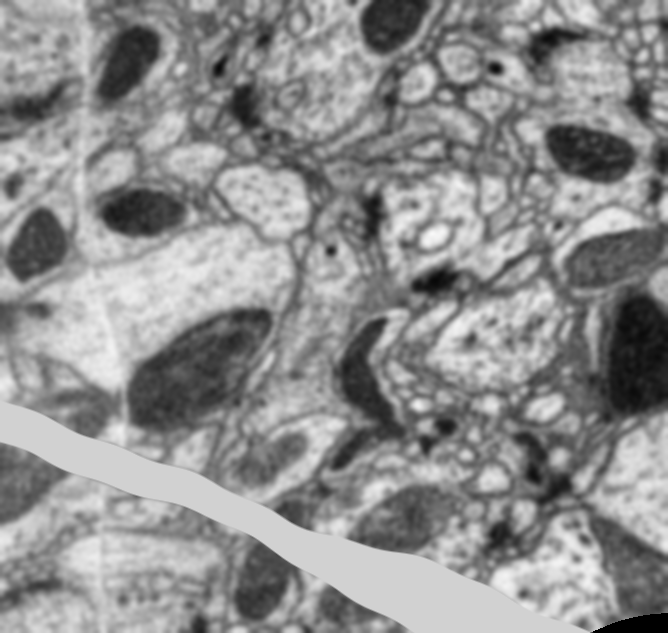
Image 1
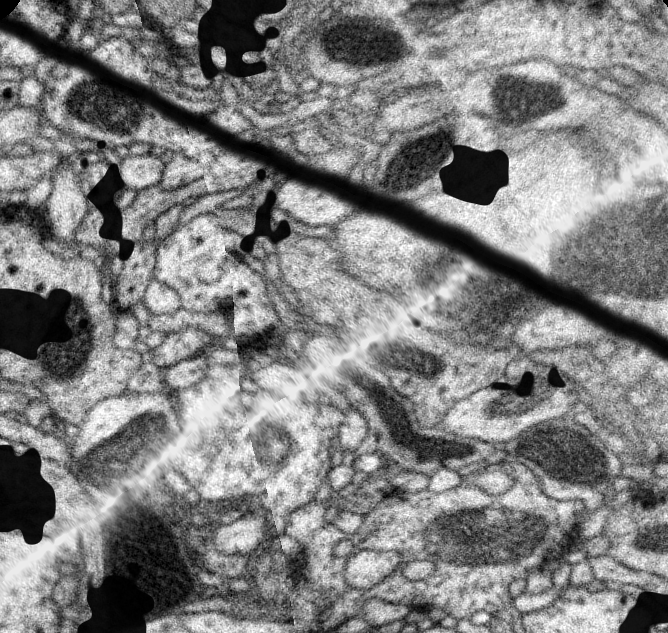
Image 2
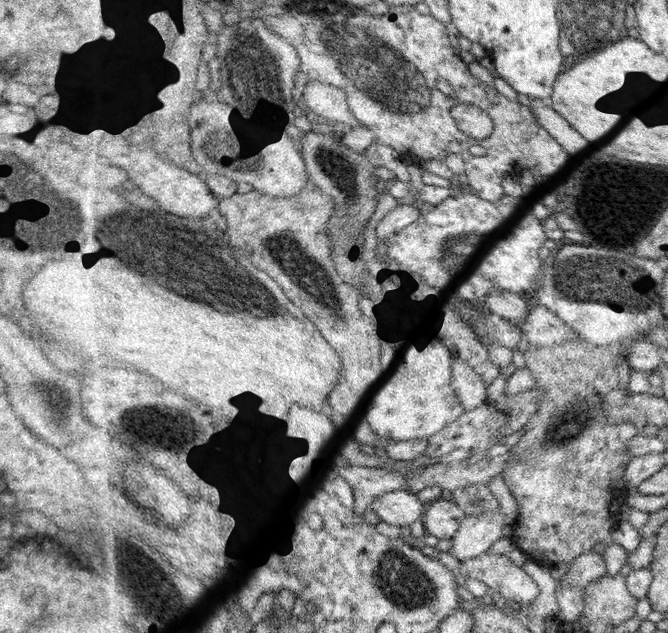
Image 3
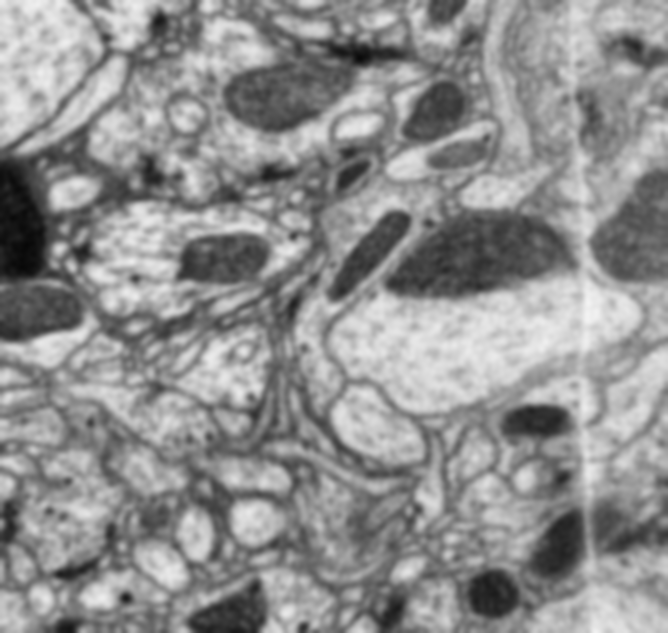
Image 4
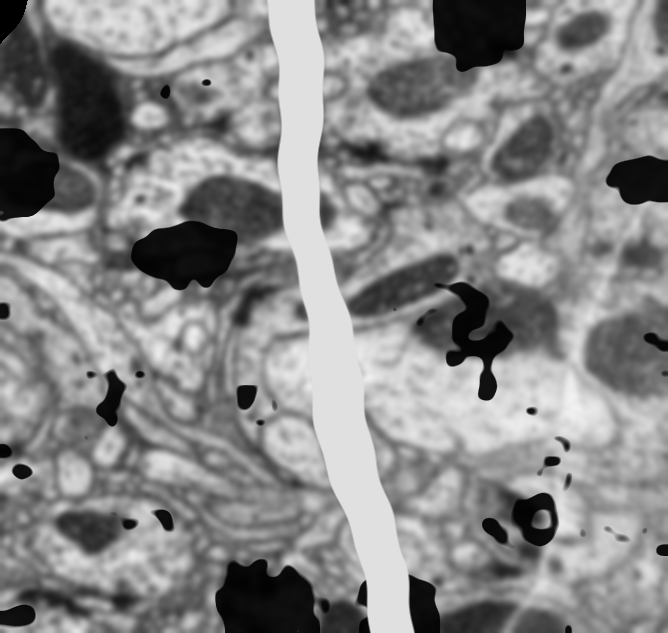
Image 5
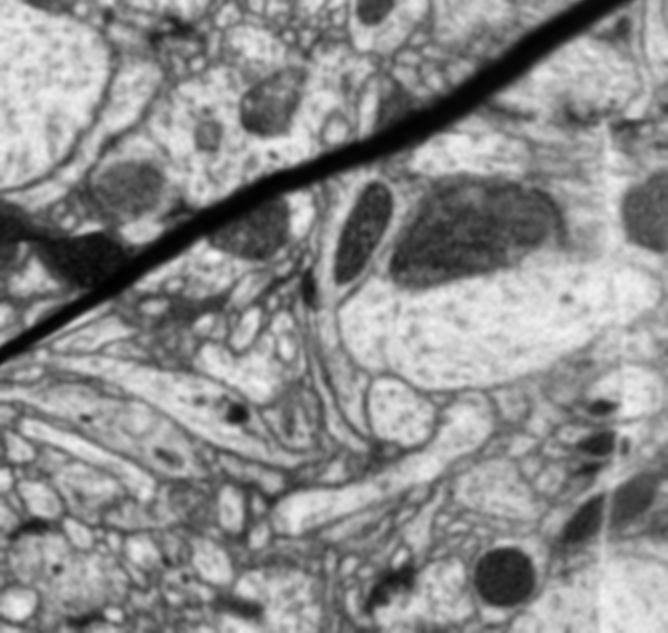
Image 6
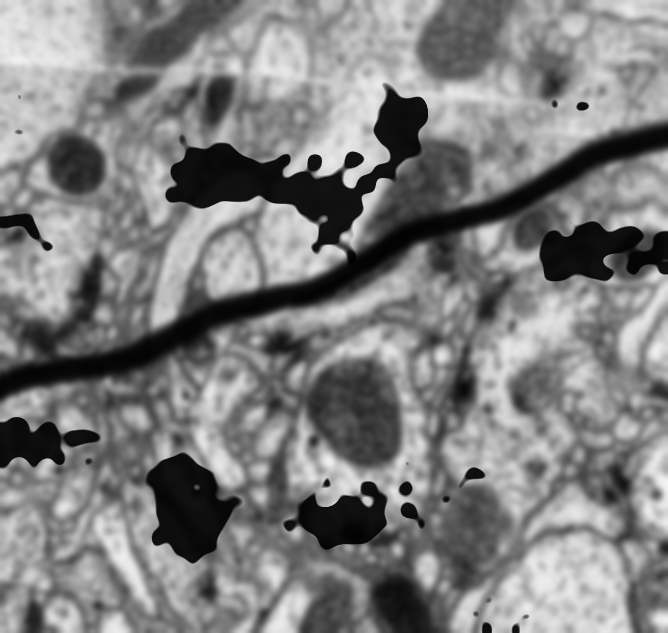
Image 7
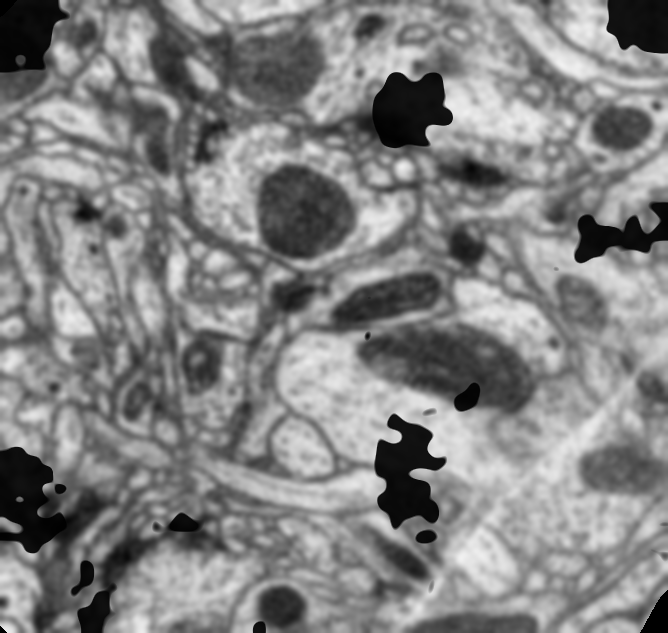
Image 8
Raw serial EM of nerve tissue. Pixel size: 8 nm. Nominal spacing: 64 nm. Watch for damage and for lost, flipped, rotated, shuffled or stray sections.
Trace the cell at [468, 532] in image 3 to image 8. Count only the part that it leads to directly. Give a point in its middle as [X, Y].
[68, 434]

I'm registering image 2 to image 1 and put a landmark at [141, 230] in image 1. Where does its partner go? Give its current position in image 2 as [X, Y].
[425, 174]

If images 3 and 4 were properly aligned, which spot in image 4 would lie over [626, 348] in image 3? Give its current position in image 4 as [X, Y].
[33, 371]

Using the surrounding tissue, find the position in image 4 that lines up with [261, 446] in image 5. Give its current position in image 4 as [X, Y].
[336, 435]

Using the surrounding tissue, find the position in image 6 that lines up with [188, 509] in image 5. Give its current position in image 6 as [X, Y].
[321, 551]

